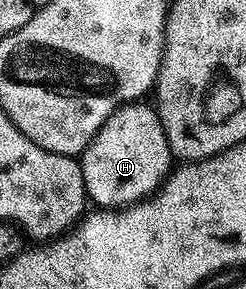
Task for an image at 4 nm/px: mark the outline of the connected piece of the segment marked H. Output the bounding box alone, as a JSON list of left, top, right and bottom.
[80,103,176,209]

